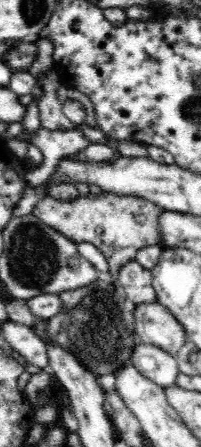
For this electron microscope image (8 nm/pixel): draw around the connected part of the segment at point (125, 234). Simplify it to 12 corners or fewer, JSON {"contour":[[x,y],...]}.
{"contour":[[102,191],[42,197],[33,214],[102,250],[113,284],[162,242],[159,205]]}

